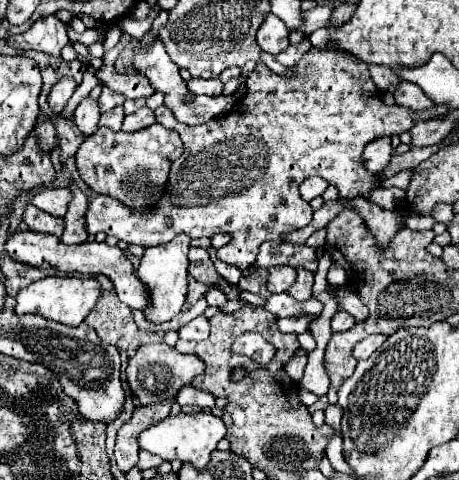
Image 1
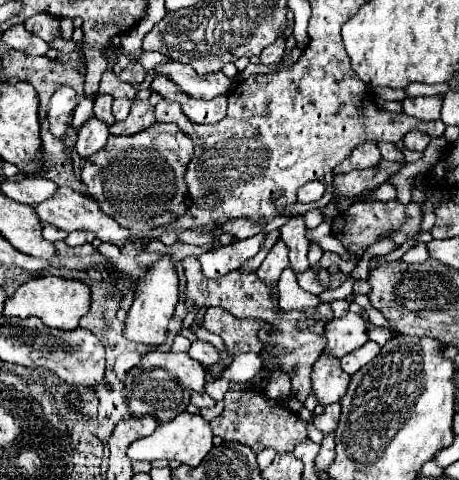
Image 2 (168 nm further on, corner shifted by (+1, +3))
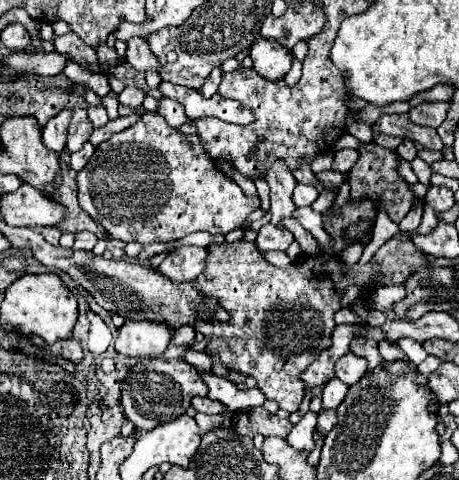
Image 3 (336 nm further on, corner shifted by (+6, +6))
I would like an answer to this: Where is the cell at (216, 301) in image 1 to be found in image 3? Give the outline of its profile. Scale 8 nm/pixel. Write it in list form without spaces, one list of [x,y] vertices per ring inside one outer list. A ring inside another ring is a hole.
[[[184,325],[174,330],[172,341],[176,345],[190,346],[193,344],[194,339],[195,339],[195,330],[188,325]]]

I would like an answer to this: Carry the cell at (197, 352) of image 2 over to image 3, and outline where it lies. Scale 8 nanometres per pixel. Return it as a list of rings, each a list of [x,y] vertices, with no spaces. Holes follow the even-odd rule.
[[[201,370],[201,378],[209,388],[207,396],[211,400],[219,400],[221,404],[229,406],[231,412],[239,412],[241,408],[249,408],[249,406],[263,406],[265,402],[265,394],[261,394],[259,388],[241,392],[233,382],[221,376],[215,376],[211,372],[203,372],[203,370]]]

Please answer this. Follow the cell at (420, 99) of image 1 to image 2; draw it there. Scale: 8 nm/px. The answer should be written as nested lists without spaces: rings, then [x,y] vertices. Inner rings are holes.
[[[410,97],[402,101],[404,113],[410,117],[416,117],[420,121],[436,121],[440,119],[442,109],[442,97]]]

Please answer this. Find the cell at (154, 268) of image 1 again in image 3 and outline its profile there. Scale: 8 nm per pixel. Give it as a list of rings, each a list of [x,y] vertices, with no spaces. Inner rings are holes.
[[[127,320],[119,328],[115,350],[129,358],[155,358],[165,352],[171,340],[165,322]]]

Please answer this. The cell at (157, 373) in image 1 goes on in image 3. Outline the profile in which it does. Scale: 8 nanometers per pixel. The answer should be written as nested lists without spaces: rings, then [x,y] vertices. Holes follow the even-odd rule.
[[[139,360],[121,382],[121,404],[125,416],[135,424],[137,430],[153,430],[157,424],[169,422],[185,414],[191,406],[193,396],[207,396],[207,386],[199,376],[199,370],[185,360]]]

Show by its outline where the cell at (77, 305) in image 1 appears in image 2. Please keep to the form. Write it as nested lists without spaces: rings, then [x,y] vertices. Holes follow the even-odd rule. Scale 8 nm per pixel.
[[[36,277],[22,283],[16,293],[6,299],[4,315],[8,317],[38,317],[46,327],[54,329],[76,329],[82,315],[90,309],[90,287],[76,279],[62,279],[62,277]]]

